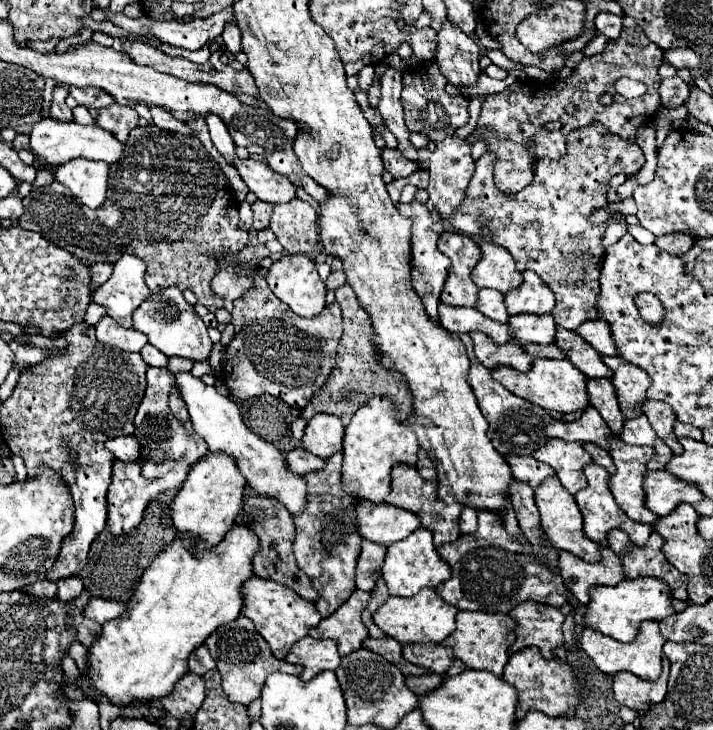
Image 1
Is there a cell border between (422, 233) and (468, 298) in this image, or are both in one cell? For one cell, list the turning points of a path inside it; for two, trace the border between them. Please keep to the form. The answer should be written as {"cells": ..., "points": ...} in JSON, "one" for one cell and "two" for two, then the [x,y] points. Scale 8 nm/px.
{"cells":"two","points":[[439,236],[438,247],[440,251],[451,259],[448,280],[440,297],[441,302]]}

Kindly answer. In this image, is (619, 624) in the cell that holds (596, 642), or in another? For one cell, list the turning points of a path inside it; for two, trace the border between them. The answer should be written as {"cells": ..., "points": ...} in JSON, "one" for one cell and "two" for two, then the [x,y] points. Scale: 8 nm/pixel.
{"cells":"two","points":[[586,628],[591,627],[618,641],[631,643],[636,640],[636,637],[639,637],[644,621],[654,620],[659,622]]}

